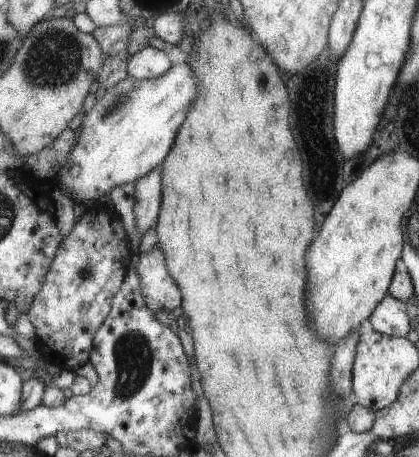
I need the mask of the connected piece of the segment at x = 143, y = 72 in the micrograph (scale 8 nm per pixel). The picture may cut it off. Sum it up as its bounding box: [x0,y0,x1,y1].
[129,46,173,79]

